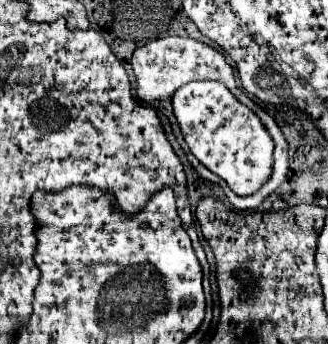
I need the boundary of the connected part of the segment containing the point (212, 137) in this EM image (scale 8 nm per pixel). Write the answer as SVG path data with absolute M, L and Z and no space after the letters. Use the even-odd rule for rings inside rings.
M193 81L173 95L173 113L179 121L191 153L215 175L219 175L235 195L247 197L261 189L273 173L273 139L257 115L239 103L235 95L217 81Z

